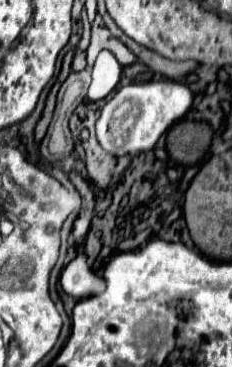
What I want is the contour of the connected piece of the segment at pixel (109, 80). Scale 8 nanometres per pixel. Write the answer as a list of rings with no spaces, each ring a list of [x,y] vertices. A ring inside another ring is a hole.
[[[107,50],[99,52],[93,68],[91,68],[91,86],[89,86],[89,100],[97,102],[103,100],[119,82],[121,78],[121,64],[115,56]]]

